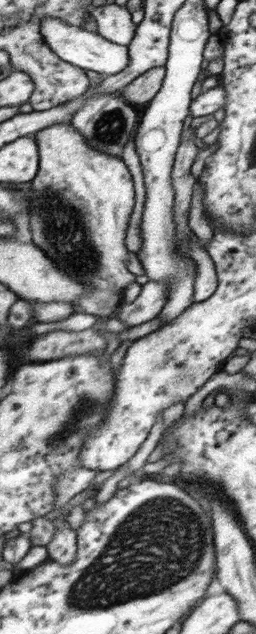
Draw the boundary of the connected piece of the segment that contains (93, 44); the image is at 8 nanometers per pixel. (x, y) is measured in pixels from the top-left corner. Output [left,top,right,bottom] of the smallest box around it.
[42,17,132,76]

